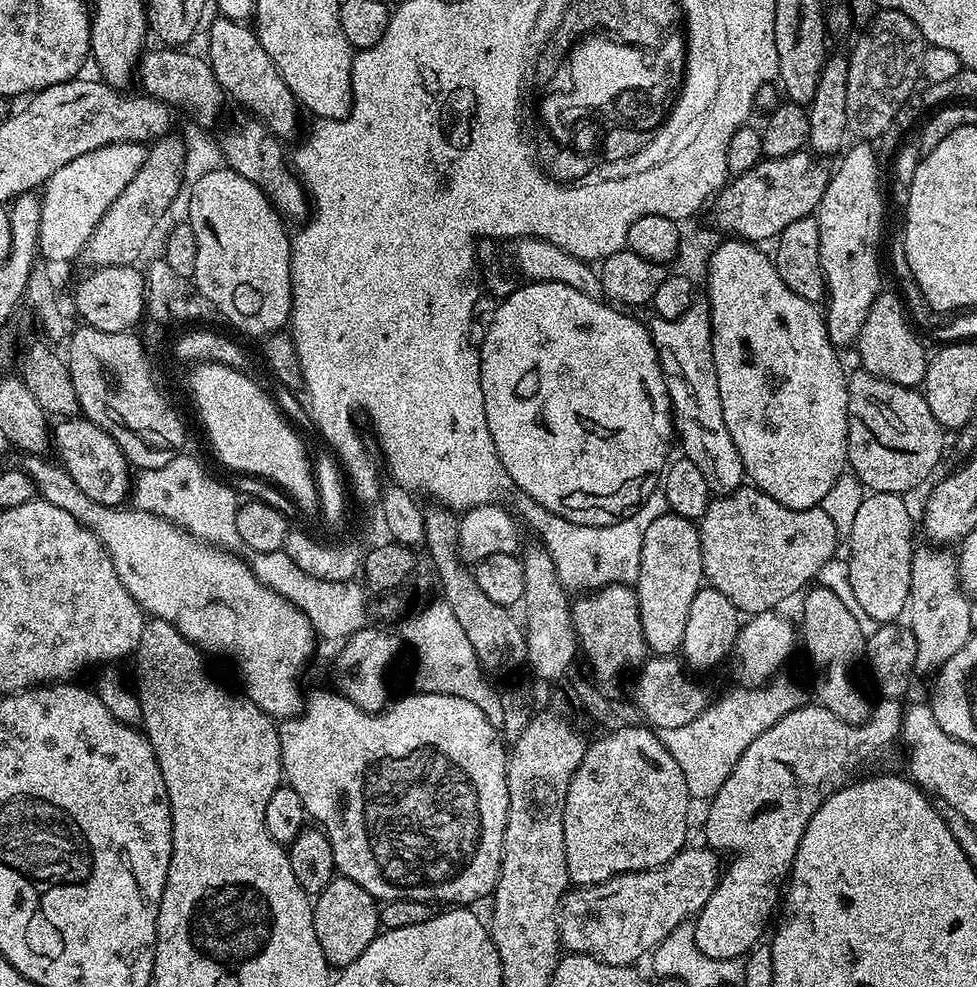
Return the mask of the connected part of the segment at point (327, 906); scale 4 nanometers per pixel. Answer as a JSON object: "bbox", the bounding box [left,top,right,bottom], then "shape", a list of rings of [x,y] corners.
{"bbox":[312,875,381,969],"shape":[[[337,875],[315,897],[312,909],[314,918],[314,934],[318,934],[318,946],[322,946],[322,954],[326,954],[329,965],[333,969],[345,968],[381,931],[380,908],[375,898],[358,882]]]}

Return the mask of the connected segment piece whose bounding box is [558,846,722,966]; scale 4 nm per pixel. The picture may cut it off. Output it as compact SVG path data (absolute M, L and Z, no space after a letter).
M685 846L670 862L645 872L623 872L601 884L565 892L558 917L561 945L568 952L586 952L611 964L629 966L655 952L678 925L706 906L720 880L721 857L707 846L692 847Z

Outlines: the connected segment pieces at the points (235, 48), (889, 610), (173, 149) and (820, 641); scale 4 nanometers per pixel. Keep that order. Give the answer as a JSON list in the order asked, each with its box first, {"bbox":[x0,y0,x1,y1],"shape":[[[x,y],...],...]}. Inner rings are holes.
[{"bbox":[206,18,302,138],"shape":[[[216,18],[208,28],[208,52],[206,59],[212,65],[221,88],[245,108],[245,113],[263,121],[265,127],[277,138],[292,136],[300,124],[302,109],[296,103],[290,86],[278,74],[270,54],[262,50],[260,39],[247,23]]]},{"bbox":[846,492,912,624],"shape":[[[894,492],[867,493],[858,506],[857,516],[846,540],[850,548],[847,562],[850,570],[850,585],[860,607],[880,624],[897,621],[907,609],[912,586],[912,520],[904,502],[905,497]]]},{"bbox":[83,134,185,269],"shape":[[[176,134],[161,136],[145,151],[142,166],[138,174],[134,174],[130,186],[126,186],[126,190],[114,198],[106,214],[102,214],[94,234],[90,234],[86,242],[83,259],[88,259],[93,269],[135,265],[136,259],[143,254],[152,231],[159,226],[160,219],[175,202],[176,195],[180,192],[180,183],[184,184],[185,180],[183,139]]]},{"bbox":[800,586,870,724],"shape":[[[812,586],[803,593],[804,613],[800,616],[802,648],[808,651],[808,660],[816,671],[815,699],[834,714],[851,724],[868,719],[870,700],[856,689],[852,671],[865,659],[865,643],[858,621],[848,607],[830,589]]]}]

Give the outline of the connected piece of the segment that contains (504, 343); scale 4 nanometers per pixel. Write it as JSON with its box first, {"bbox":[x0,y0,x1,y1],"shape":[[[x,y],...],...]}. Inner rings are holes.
{"bbox":[479,281,674,526],"shape":[[[558,281],[524,282],[516,286],[509,296],[496,305],[496,313],[484,332],[484,341],[479,341],[480,377],[482,378],[482,398],[486,402],[486,422],[490,426],[490,438],[498,450],[498,458],[510,474],[513,485],[526,493],[534,502],[546,506],[554,514],[575,524],[586,526],[606,526],[624,519],[629,512],[643,504],[646,497],[657,491],[658,477],[669,463],[668,443],[674,440],[672,403],[668,397],[668,387],[664,381],[664,371],[656,353],[652,333],[640,320],[627,316],[627,311],[605,302],[595,296],[587,296],[574,290],[572,286]]]}

